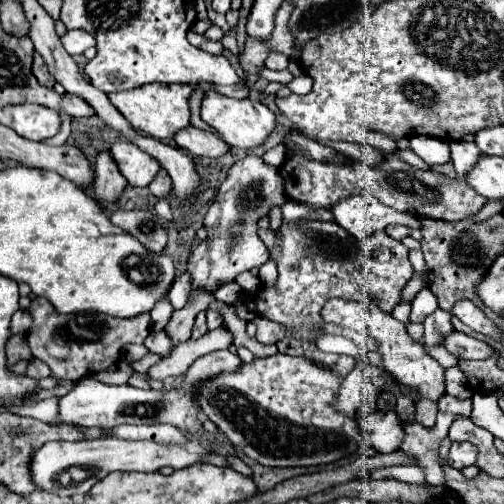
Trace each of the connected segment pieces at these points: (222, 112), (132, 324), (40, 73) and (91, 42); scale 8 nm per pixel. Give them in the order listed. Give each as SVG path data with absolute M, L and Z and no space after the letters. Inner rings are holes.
M213 90L211 94L207 94L207 98L201 104L201 120L207 126L211 126L227 146L235 150L243 150L243 152L261 146L269 138L269 134L275 130L275 114L261 102L255 102L249 98L243 98L243 100L227 98Z
M33 298L27 312L33 318L33 324L27 332L27 344L33 358L39 358L51 368L51 378L81 380L83 376L97 374L107 370L121 358L121 350L127 344L143 344L149 334L149 314L135 318L111 318L99 312L77 312L77 314L57 314L51 302L45 298ZM53 340L63 340L69 346L67 358L53 358L47 354L47 344Z
M37 52L33 54L33 74L35 74L35 78L37 78L37 82L41 86L47 86L47 88L53 88L55 86L55 78L49 74L47 64L43 62L43 58L39 58Z
M69 30L63 38L61 38L65 50L75 56L75 54L83 54L87 48L95 46L95 36L89 34L89 32L83 32L83 30Z

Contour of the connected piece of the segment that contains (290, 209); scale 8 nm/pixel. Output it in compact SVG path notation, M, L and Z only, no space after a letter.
M285 202L281 206L281 222L305 222L305 220L335 221L333 214L329 210L307 208L299 206L299 202Z

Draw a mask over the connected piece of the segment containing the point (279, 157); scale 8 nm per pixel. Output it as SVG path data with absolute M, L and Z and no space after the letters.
M283 144L271 148L265 152L265 164L269 162L271 166L281 166L283 164L283 158L285 158L285 150L283 150Z

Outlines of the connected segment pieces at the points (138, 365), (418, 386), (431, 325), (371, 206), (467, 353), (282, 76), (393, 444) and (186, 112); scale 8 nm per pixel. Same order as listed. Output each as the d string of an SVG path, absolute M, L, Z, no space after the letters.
M147 352L139 362L133 362L133 368L137 370L137 372L147 372L153 364L157 364L159 360L163 360L163 356L159 356L159 354L151 354L151 352Z
M331 298L323 308L323 318L333 324L341 324L345 328L353 328L359 332L369 332L373 340L377 342L377 352L381 354L381 368L401 386L407 386L415 390L421 398L437 402L445 394L445 370L435 362L431 356L427 356L423 344L411 340L411 336L405 330L405 324L395 320L391 314L383 314L375 302L351 302L343 298Z
M437 308L433 314L429 314L423 324L425 324L425 338L423 338L425 346L441 346L443 334L453 330L451 312L445 312L441 308Z
M371 196L347 198L339 202L339 206L333 206L331 212L335 214L337 224L359 242L371 238L375 232L385 230L389 224L407 224L415 230L421 228L419 218L391 210Z
M457 330L445 336L443 346L457 358L487 358L487 354L491 354L491 348L484 341Z
M267 68L261 70L261 78L267 78L271 82L279 82L279 84L289 84L293 80L293 76L287 70L283 70L283 72L271 72Z
M394 411L381 412L361 416L356 419L369 444L377 452L395 452L399 446L399 438L403 438L401 420Z
M147 84L147 86L135 88L135 90L111 94L109 100L127 118L127 122L135 130L139 130L151 138L157 138L157 140L171 140L179 130L191 126L189 98L191 98L193 90L195 90L193 86L179 86L179 84L171 84L171 86Z

